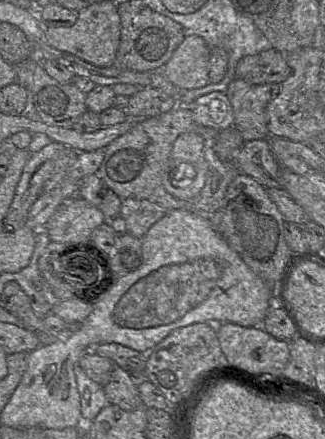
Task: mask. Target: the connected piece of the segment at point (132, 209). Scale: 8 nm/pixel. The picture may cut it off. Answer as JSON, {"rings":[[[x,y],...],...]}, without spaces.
{"rings":[[[128,198],[122,201],[119,216],[126,222],[127,233],[142,239],[166,212],[165,208],[148,200]]]}

